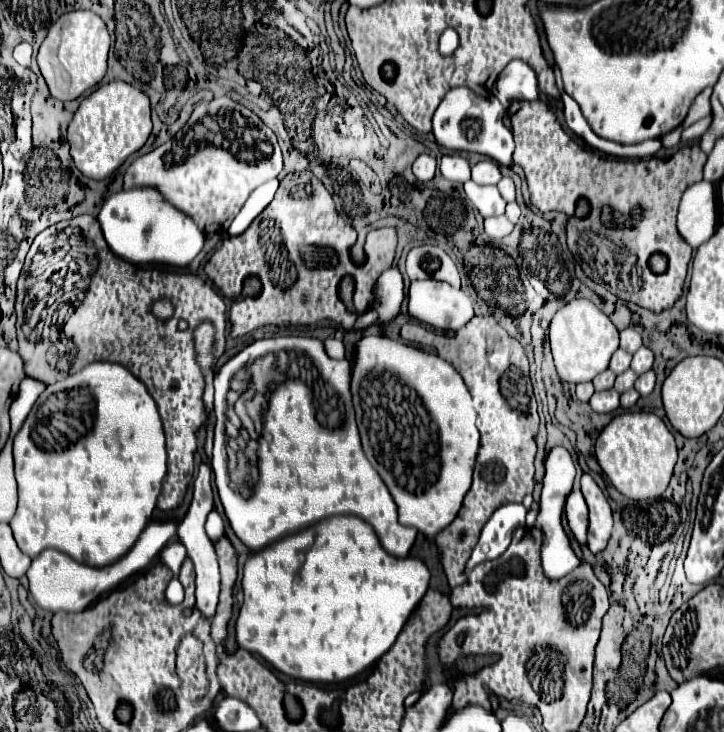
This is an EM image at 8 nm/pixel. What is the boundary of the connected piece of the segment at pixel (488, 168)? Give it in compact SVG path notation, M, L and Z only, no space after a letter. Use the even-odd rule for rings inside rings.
M486 159L472 167L472 181L478 185L496 185L502 179L500 167L496 161Z

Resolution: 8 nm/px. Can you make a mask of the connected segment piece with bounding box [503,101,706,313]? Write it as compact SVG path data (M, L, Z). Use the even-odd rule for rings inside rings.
M514 101L509 108L518 108L514 115L506 112L505 125L512 131L515 140L513 164L520 165L526 173L530 201L534 207L542 211L562 211L568 215L566 235L568 249L574 259L580 263L582 271L598 285L608 289L620 299L632 301L650 311L664 311L672 307L682 295L682 285L686 279L688 263L692 257L692 247L680 237L676 221L682 193L690 183L702 179L702 167L706 163L706 155L698 145L680 147L670 159L640 159L640 161L624 161L608 157L600 151L580 147L556 121L556 115L542 101ZM586 199L590 203L590 215L584 219L574 217L576 203ZM654 253L662 253L668 257L668 269L662 275L652 273L648 259Z

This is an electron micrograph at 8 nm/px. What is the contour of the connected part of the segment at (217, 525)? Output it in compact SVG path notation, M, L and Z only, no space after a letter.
M210 511L208 521L206 521L206 533L212 541L216 541L218 537L224 535L224 525L222 525L222 517L218 515L218 511Z

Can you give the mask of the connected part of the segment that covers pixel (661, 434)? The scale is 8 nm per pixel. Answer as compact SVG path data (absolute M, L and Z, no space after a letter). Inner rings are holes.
M626 411L616 415L596 439L596 459L610 483L630 499L658 499L668 487L678 459L676 443L666 423L648 411Z

